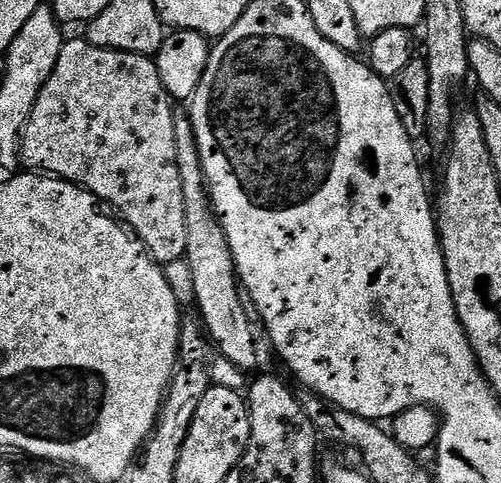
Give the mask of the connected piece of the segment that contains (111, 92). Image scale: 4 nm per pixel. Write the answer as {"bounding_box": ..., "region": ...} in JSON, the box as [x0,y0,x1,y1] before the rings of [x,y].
{"bounding_box":[19,37,187,265],"region":[[[85,37],[73,39],[70,43],[69,40],[62,42],[59,61],[55,61],[55,69],[51,73],[51,77],[47,77],[47,81],[31,109],[29,119],[25,122],[25,129],[21,132],[21,142],[19,144],[20,166],[26,172],[44,173],[50,177],[65,179],[68,183],[75,183],[77,186],[85,188],[102,204],[110,203],[114,207],[112,210],[124,220],[128,230],[140,239],[146,251],[158,263],[164,265],[179,261],[184,259],[185,250],[187,249],[187,213],[183,205],[183,181],[179,177],[179,165],[175,157],[175,121],[173,120],[175,108],[173,107],[175,107],[174,100],[169,98],[167,89],[159,77],[157,64],[150,56],[136,55],[130,51],[112,51],[111,49],[96,47],[91,45],[88,38]]]}

